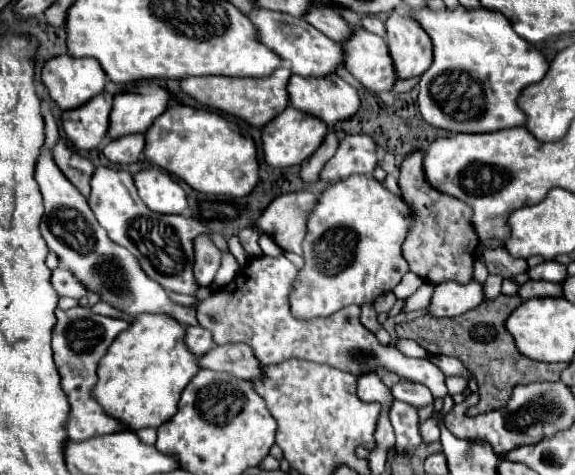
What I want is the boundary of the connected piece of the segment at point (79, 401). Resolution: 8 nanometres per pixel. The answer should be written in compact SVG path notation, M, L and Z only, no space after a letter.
M76 307L76 309L56 309L56 327L52 331L52 351L54 351L54 361L58 367L58 373L62 377L62 387L68 395L70 401L70 421L68 421L68 437L76 441L86 441L90 437L98 435L110 435L118 431L126 431L128 427L118 421L116 417L110 417L102 409L102 405L92 397L92 391L98 381L98 363L106 355L106 349L110 343L118 337L128 327L128 321L124 319L114 319L114 317L104 317L94 313L92 321L92 311L86 307Z

